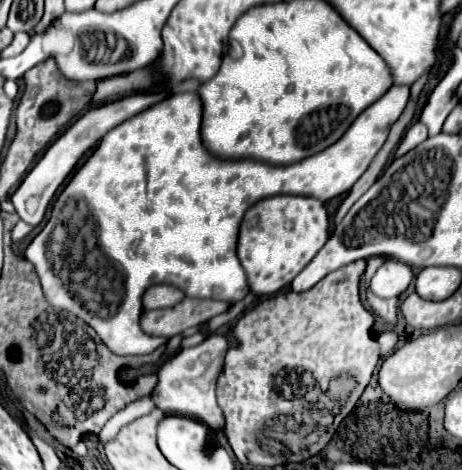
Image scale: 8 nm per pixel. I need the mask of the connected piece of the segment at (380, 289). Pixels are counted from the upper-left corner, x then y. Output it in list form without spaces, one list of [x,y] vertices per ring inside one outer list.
[[[385,260],[371,280],[371,290],[381,298],[395,298],[407,290],[411,280],[413,280],[413,272],[407,264]]]

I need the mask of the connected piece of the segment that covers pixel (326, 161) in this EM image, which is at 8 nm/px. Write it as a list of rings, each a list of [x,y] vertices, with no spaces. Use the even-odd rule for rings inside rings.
[[[393,84],[375,104],[371,104],[365,112],[361,112],[361,116],[349,126],[349,130],[345,132],[345,136],[341,140],[337,140],[337,144],[333,144],[333,148],[327,148],[325,152],[321,152],[321,156],[311,156],[309,160],[303,160],[301,164],[291,164],[289,168],[277,168],[277,166],[261,164],[261,162],[255,162],[255,160],[235,160],[235,162],[229,160],[227,162],[227,160],[219,160],[219,158],[211,156],[205,150],[205,146],[201,144],[201,136],[199,136],[201,100],[193,92],[183,92],[183,94],[169,96],[167,100],[155,104],[153,108],[147,108],[145,112],[129,118],[127,122],[123,122],[117,128],[113,128],[111,132],[107,132],[107,136],[99,142],[99,146],[93,150],[93,154],[87,158],[87,162],[75,172],[75,176],[71,178],[71,182],[63,188],[63,192],[55,200],[55,204],[51,208],[51,216],[49,216],[45,228],[27,246],[25,258],[35,266],[35,272],[39,276],[41,286],[43,286],[45,300],[53,308],[71,312],[77,318],[81,318],[83,322],[87,322],[97,332],[97,336],[103,340],[103,344],[111,352],[115,352],[115,354],[149,354],[149,352],[153,352],[155,348],[159,348],[161,344],[165,344],[165,340],[161,340],[161,338],[149,338],[139,328],[141,298],[143,298],[143,294],[145,294],[145,290],[149,286],[155,286],[155,284],[173,284],[179,290],[183,290],[189,298],[201,298],[201,300],[211,300],[213,298],[213,300],[223,300],[223,302],[227,302],[231,306],[237,304],[237,302],[241,302],[249,294],[249,286],[247,286],[247,280],[245,280],[245,272],[241,268],[241,262],[239,262],[239,258],[235,254],[235,248],[237,248],[239,224],[241,224],[241,218],[243,218],[245,210],[251,204],[255,204],[257,200],[263,200],[263,198],[275,196],[275,194],[303,194],[303,196],[311,196],[311,198],[317,198],[321,202],[327,202],[327,200],[331,200],[331,198],[335,198],[339,194],[349,192],[351,186],[359,180],[359,176],[367,170],[367,166],[371,164],[373,156],[381,150],[383,142],[387,140],[389,128],[397,120],[397,116],[401,116],[403,108],[405,108],[405,102],[407,102],[407,90],[405,90],[405,86]]]

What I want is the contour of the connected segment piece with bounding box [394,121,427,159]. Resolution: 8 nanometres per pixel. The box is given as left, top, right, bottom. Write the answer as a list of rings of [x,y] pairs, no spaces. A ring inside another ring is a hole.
[[[418,121],[412,124],[406,131],[405,136],[399,144],[399,148],[395,150],[394,159],[401,157],[401,154],[413,150],[417,144],[421,144],[427,138],[427,128],[425,124]]]

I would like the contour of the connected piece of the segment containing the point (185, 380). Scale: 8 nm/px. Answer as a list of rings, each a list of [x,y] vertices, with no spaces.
[[[211,334],[199,346],[183,348],[177,356],[167,360],[159,370],[159,384],[153,390],[153,400],[157,408],[169,414],[183,414],[207,422],[209,428],[223,426],[223,414],[215,402],[215,382],[223,370],[223,358],[229,350],[225,336]]]

